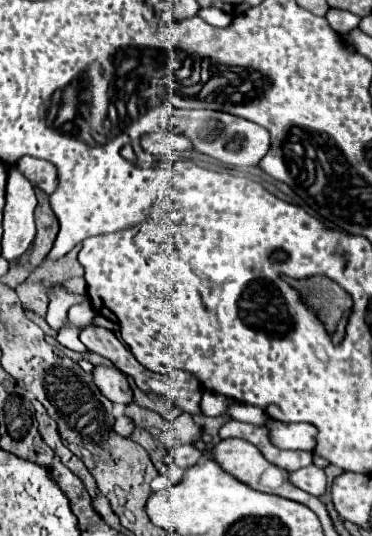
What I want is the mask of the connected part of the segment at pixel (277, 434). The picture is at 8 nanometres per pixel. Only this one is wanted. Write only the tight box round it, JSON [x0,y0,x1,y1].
[265,418,315,450]

